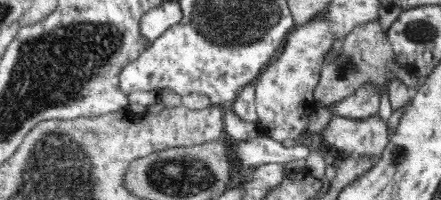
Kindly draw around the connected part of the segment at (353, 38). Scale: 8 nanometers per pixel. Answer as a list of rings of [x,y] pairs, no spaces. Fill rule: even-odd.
[[[369,21],[365,25],[357,25],[343,39],[340,49],[342,50],[326,62],[323,71],[321,71],[321,79],[313,91],[312,100],[315,105],[339,103],[349,95],[357,93],[365,83],[376,83],[379,95],[391,79],[401,79],[411,94],[422,84],[421,76],[410,74],[398,63],[388,36],[385,36],[383,28],[375,21]]]

